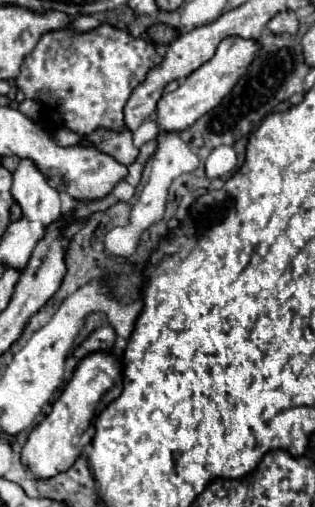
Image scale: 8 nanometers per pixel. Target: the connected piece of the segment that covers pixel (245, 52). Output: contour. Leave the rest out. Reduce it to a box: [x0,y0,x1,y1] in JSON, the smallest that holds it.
[156,36,258,132]

